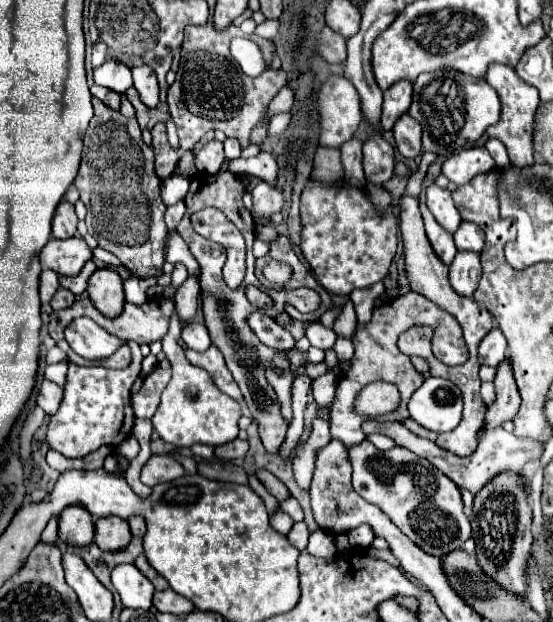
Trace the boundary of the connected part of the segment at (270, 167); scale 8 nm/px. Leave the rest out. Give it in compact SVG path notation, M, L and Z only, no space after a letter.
M261 150L257 156L253 158L237 158L232 159L227 166L227 170L235 172L235 174L251 174L257 176L269 184L277 182L277 160L269 150Z

